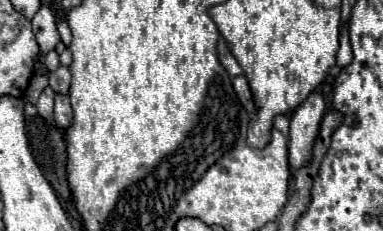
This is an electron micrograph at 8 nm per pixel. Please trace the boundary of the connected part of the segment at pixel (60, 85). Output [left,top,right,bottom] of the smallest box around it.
[49,66,71,94]

